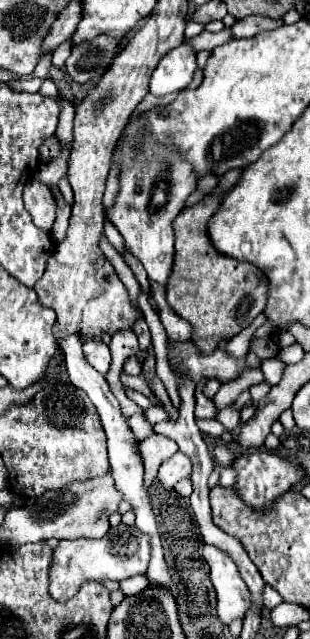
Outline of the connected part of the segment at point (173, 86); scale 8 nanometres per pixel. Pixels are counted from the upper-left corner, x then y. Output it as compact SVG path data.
M181 43L161 57L157 69L151 75L151 93L161 97L167 93L179 93L185 89L197 69L197 51L189 43Z

